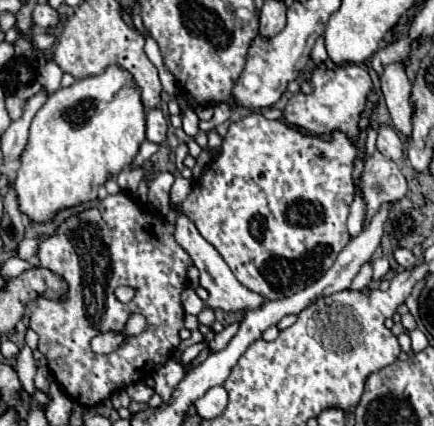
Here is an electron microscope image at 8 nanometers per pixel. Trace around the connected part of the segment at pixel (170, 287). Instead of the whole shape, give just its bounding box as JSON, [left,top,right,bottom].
[28,191,192,407]

